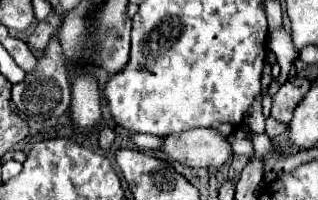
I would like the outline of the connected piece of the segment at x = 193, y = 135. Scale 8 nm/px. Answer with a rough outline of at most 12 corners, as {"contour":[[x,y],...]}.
{"contour":[[214,129],[166,135],[160,151],[186,167],[222,167],[232,155]]}

